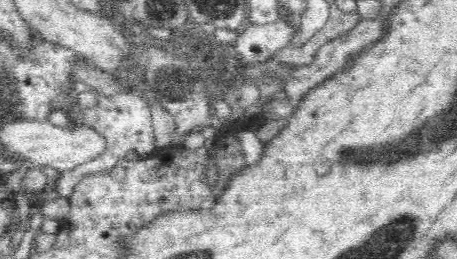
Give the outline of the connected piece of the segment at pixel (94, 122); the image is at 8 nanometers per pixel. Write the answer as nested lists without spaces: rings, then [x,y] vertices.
[[[133,92],[118,94],[95,93],[94,104],[82,106],[78,101],[73,105],[73,109],[68,111],[68,117],[73,124],[86,125],[102,133],[106,137],[107,148],[104,154],[98,156],[94,162],[84,163],[67,171],[60,172],[59,182],[56,191],[59,195],[67,197],[72,192],[72,187],[84,177],[85,174],[104,172],[112,170],[116,163],[122,160],[128,150],[136,150],[137,154],[143,158],[155,154],[155,136],[153,135],[153,124],[151,123],[150,107],[145,96]]]

